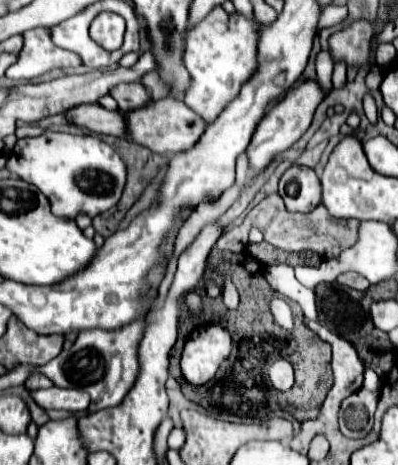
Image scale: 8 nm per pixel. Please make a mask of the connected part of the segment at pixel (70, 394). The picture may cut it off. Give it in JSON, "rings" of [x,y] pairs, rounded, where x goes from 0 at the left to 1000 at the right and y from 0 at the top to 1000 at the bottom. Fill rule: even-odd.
{"rings":[[[118,832],[78,841],[78,854],[103,880],[158,880],[173,888],[214,884],[224,875],[224,849],[204,837],[153,837],[153,832]]]}

